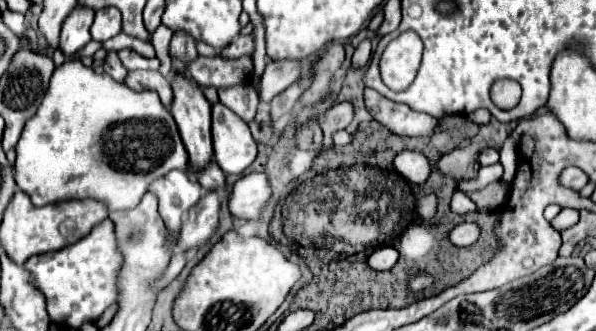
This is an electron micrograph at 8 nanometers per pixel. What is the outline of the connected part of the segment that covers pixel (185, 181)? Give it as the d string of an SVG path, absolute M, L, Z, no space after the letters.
M171 171L167 177L153 181L149 191L159 197L159 213L171 231L169 243L173 245L177 243L183 215L201 197L201 185L197 181L193 183L185 171Z

